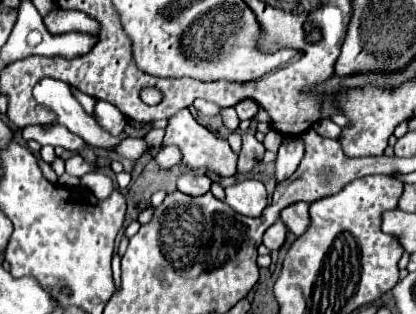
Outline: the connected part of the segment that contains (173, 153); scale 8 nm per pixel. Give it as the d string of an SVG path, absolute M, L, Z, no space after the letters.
M164 147L152 157L152 161L156 161L158 167L162 167L162 169L170 169L180 163L180 149L178 147Z

